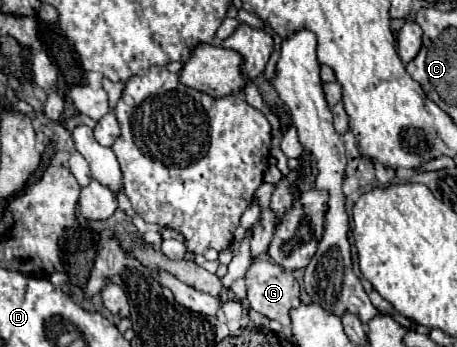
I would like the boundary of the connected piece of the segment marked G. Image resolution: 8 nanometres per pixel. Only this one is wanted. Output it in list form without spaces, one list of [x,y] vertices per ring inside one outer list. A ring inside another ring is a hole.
[[[265,258],[253,260],[245,274],[247,300],[251,308],[281,322],[283,328],[291,324],[289,310],[299,306],[299,284],[291,272]]]

